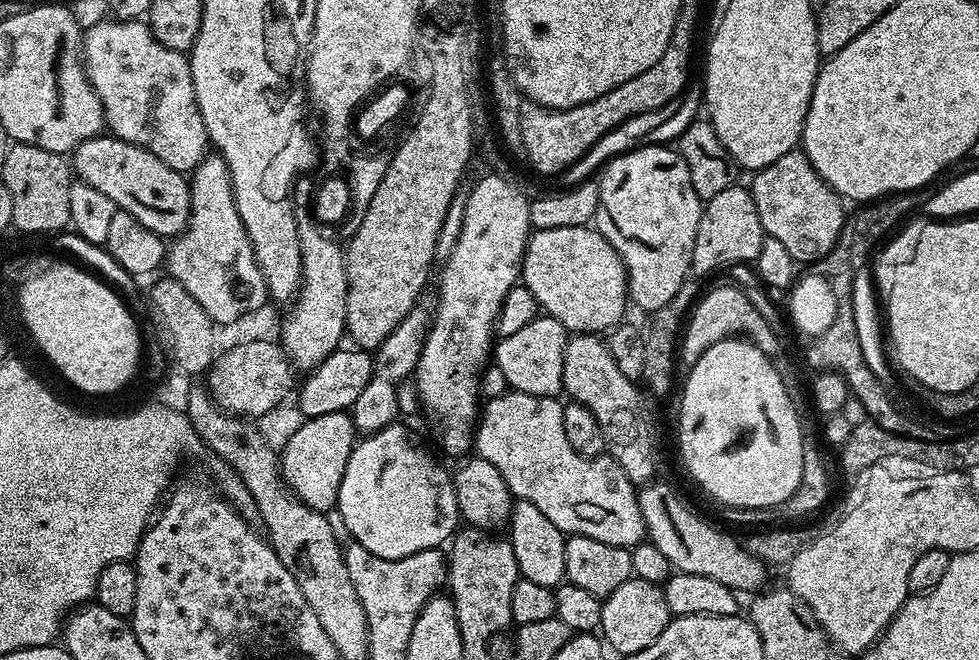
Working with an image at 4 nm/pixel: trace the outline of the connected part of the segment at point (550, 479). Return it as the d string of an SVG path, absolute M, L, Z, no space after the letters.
M507 391L503 396L491 397L483 405L474 428L474 452L479 459L490 462L506 482L516 500L529 500L568 536L598 538L606 546L618 546L629 550L645 539L646 529L637 485L632 483L626 470L607 454L583 456L566 442L566 430L562 430L561 401L554 396L535 396Z

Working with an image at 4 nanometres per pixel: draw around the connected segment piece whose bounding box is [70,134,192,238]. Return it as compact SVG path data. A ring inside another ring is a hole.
M101 134L77 146L75 152L71 153L70 167L76 180L86 182L94 186L94 190L106 194L106 198L110 198L110 202L114 202L119 211L134 214L134 218L138 218L138 222L142 222L146 230L154 230L154 234L165 238L175 238L188 224L192 209L190 202L192 189L185 173L176 172L170 166L166 166L162 158L154 158L154 154L150 154L150 150L142 146L119 140L117 136L111 134Z

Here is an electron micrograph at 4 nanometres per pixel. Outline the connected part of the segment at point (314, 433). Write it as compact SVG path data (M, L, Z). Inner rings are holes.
M347 411L305 419L279 453L280 473L293 495L314 510L331 513L336 508L342 474L346 474L346 462L357 440L356 427Z

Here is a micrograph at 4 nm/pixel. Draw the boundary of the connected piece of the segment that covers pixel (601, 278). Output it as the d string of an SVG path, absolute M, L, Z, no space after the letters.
M592 226L533 231L524 251L522 283L534 294L537 305L572 334L607 333L625 319L624 307L630 304L622 258Z

